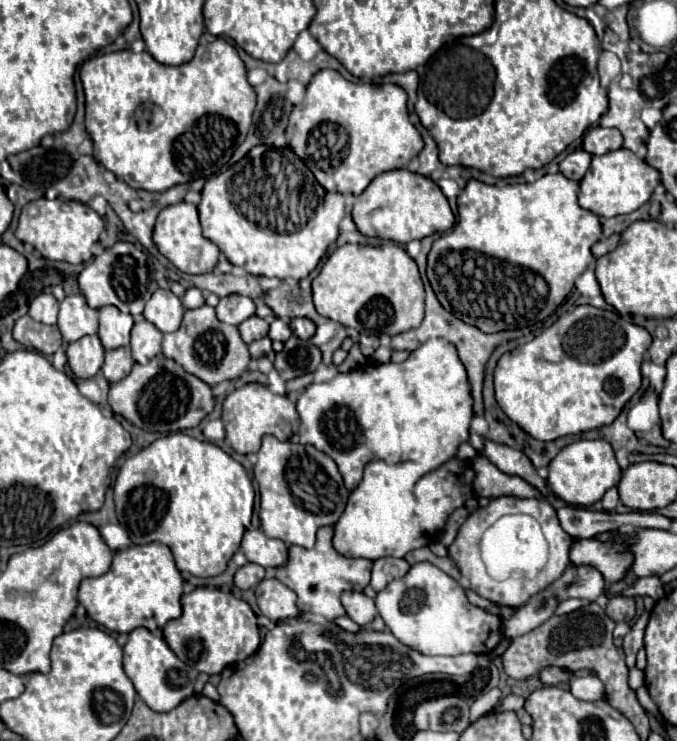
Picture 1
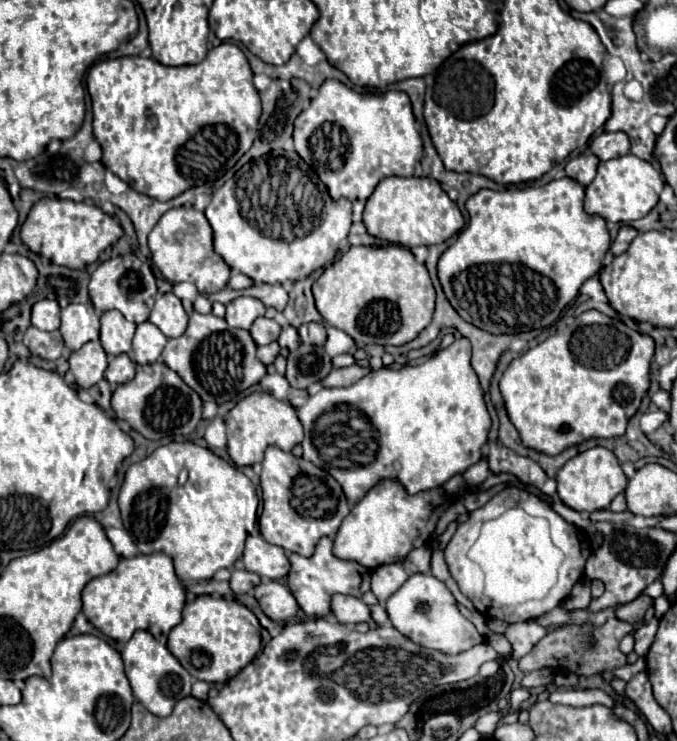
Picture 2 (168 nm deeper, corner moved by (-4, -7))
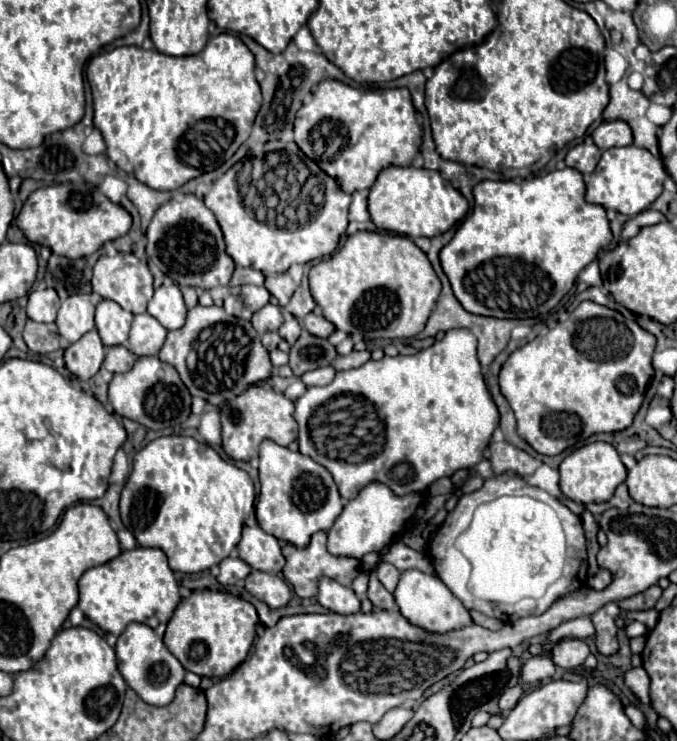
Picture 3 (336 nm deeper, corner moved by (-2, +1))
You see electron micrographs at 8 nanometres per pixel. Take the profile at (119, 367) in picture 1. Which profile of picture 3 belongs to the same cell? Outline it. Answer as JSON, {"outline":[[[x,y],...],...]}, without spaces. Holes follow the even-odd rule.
{"outline":[[[113,346],[113,348],[107,348],[103,366],[113,374],[127,372],[135,364],[135,360],[137,360],[137,356],[133,352],[129,352],[125,346]]]}

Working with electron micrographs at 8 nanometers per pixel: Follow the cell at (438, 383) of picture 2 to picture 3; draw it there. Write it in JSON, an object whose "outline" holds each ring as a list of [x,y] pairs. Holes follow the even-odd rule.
{"outline":[[[455,328],[455,330],[445,332],[445,336],[439,342],[435,342],[433,346],[429,346],[413,356],[393,356],[393,358],[383,356],[381,360],[367,360],[359,368],[337,372],[335,380],[327,386],[307,388],[307,392],[295,402],[295,420],[299,424],[299,452],[305,456],[311,456],[321,466],[325,466],[333,474],[341,498],[351,500],[359,494],[361,488],[365,488],[371,482],[381,482],[387,488],[391,488],[393,494],[405,496],[405,494],[413,494],[413,492],[425,492],[435,480],[445,478],[445,476],[453,476],[461,468],[467,468],[467,470],[473,468],[475,464],[479,464],[483,460],[483,450],[487,448],[495,428],[499,426],[499,410],[497,410],[497,406],[487,390],[483,374],[481,374],[481,366],[477,360],[477,338],[465,328]]]}

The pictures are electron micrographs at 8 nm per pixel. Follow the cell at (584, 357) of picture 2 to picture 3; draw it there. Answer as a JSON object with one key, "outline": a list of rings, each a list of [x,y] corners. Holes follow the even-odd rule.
{"outline":[[[581,302],[565,322],[557,324],[545,336],[537,336],[517,348],[501,368],[499,386],[515,412],[517,434],[535,452],[555,456],[567,450],[567,444],[583,442],[597,432],[619,432],[629,428],[643,404],[647,384],[655,374],[651,366],[653,350],[655,336],[643,330],[635,320],[627,324],[627,318],[617,310],[595,302]]]}

